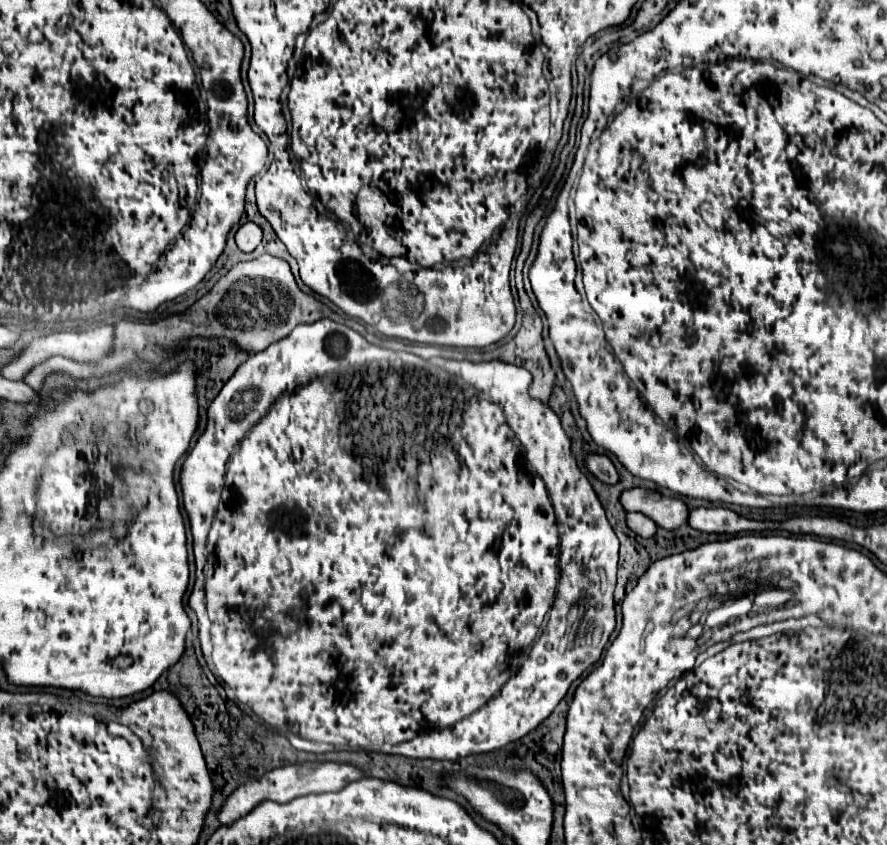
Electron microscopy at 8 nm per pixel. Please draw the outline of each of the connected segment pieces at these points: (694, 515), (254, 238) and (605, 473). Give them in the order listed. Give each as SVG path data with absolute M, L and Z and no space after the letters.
M696 508L688 516L688 524L694 530L706 534L740 534L740 532L764 532L764 522L748 520L728 508Z
M246 222L236 232L236 244L242 252L252 252L262 242L262 230L254 222Z
M590 454L584 460L586 468L604 484L616 484L618 482L618 472L612 464L612 460L604 454Z

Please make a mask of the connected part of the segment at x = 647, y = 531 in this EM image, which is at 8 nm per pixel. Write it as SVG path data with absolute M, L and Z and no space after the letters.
M628 512L628 514L626 514L626 524L628 524L628 528L630 528L632 532L636 532L636 534L642 536L642 538L654 536L654 532L656 532L656 528L658 528L648 516L638 514L638 512Z

